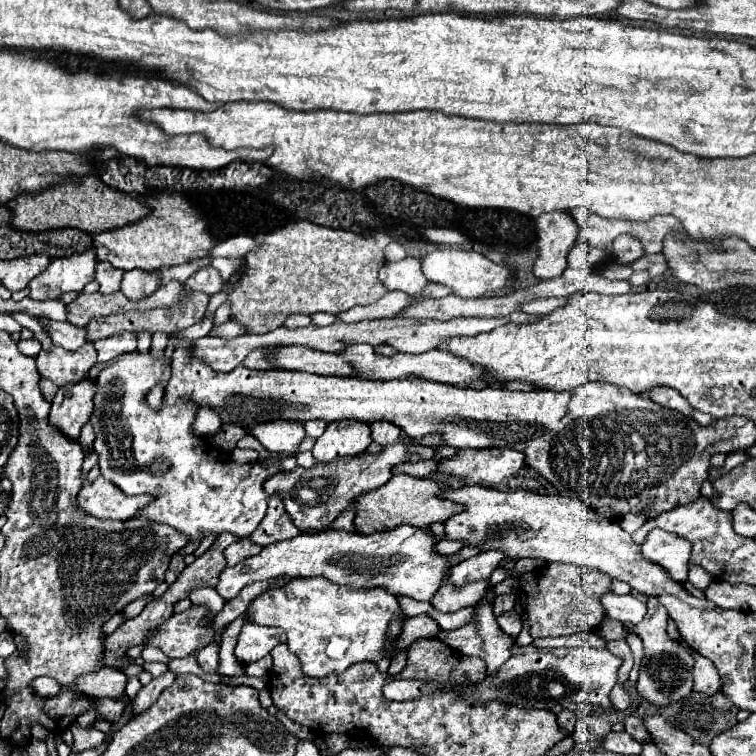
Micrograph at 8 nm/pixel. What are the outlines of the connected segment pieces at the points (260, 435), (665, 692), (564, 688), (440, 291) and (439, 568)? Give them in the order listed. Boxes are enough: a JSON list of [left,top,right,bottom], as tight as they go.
[[245,420,305,454],[597,598,693,706],[461,646,621,708],[413,284,453,302],[217,526,451,600]]

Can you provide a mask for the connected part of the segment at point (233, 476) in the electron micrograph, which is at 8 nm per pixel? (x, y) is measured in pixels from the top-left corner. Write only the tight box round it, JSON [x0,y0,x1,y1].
[89,352,279,542]

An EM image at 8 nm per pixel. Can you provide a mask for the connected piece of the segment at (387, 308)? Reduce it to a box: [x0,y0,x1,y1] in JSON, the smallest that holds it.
[339,290,409,322]

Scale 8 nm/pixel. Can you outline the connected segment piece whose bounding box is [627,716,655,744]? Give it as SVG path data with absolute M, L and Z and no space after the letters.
M627 716L627 732L637 740L637 742L647 742L647 744L655 744L649 730L645 730L645 724L641 718L631 718Z

